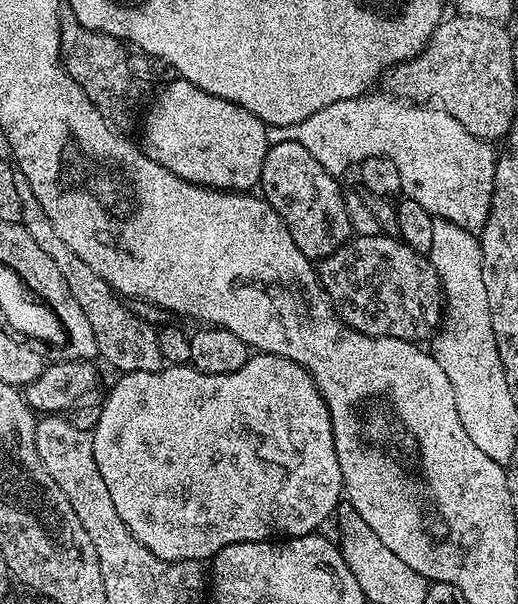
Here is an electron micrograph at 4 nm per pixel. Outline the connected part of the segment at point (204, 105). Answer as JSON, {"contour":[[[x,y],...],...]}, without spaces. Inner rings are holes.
{"contour":[[[182,77],[167,83],[161,90],[164,91],[153,102],[151,99],[142,119],[142,149],[146,156],[150,156],[150,160],[154,160],[154,164],[162,164],[162,168],[174,172],[174,176],[182,180],[214,190],[248,192],[259,187],[262,164],[270,143],[268,127],[258,120],[258,116],[254,116],[254,112],[246,112],[246,108],[230,100],[222,100],[222,96],[214,96]]]}

